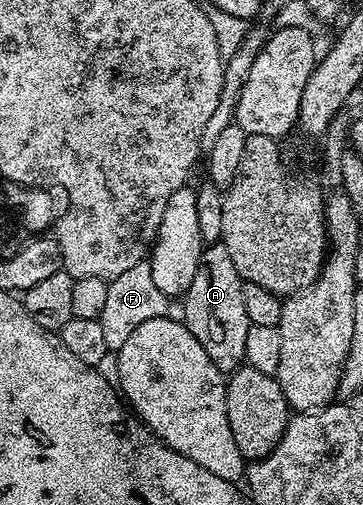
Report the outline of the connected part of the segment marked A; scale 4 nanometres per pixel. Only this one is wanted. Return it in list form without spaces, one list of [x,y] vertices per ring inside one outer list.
[[[221,243],[206,244],[201,250],[195,279],[191,279],[191,287],[183,294],[183,302],[185,301],[183,323],[187,327],[187,331],[191,331],[191,335],[195,335],[195,339],[199,339],[203,351],[207,351],[207,355],[211,355],[211,363],[215,363],[215,367],[219,367],[221,372],[226,375],[241,368],[247,351],[247,331],[250,323],[247,319],[247,311],[243,307],[243,287],[245,284],[239,273],[235,271],[234,263],[231,263],[227,247]]]

